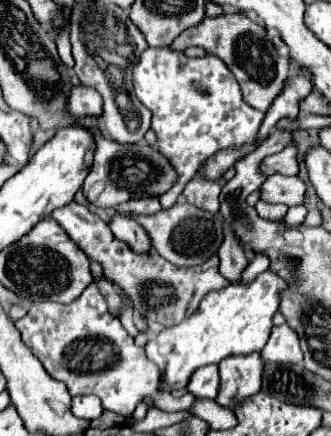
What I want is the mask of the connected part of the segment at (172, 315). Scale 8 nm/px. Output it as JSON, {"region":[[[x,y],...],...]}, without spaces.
{"region":[[[75,200],[69,202],[65,208],[57,208],[57,212],[53,212],[51,218],[55,218],[63,226],[63,230],[79,244],[79,248],[85,254],[89,254],[93,260],[97,260],[103,266],[107,280],[111,280],[113,284],[117,284],[121,290],[125,290],[129,294],[129,298],[135,304],[137,314],[147,316],[149,320],[155,320],[155,322],[163,324],[165,328],[171,328],[175,324],[179,324],[185,316],[193,314],[197,310],[199,302],[209,292],[229,286],[229,280],[225,280],[217,270],[219,268],[217,256],[211,256],[201,266],[181,268],[181,266],[169,264],[155,252],[149,256],[133,254],[125,242],[121,242],[113,236],[111,228],[99,216],[95,216],[93,212],[89,212],[87,206],[75,202]]]}

